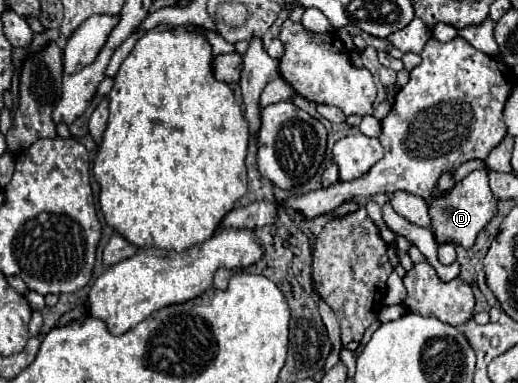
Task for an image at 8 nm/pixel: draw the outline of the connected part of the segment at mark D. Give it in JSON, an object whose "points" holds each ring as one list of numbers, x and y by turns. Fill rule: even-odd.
{"points":[[471,171,465,179,457,181,453,189,445,193,435,193,427,201,427,207,429,207,429,217,431,217,429,229,435,235,437,243,457,243,463,249,471,249,479,231,497,213,497,199,489,187,489,173]]}

